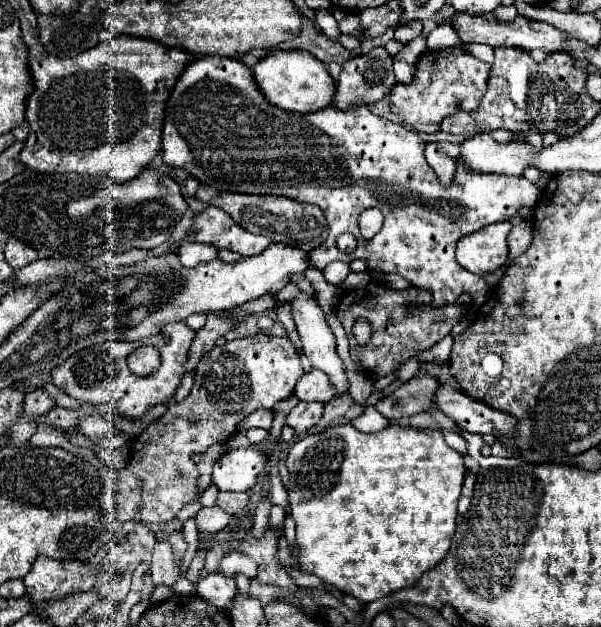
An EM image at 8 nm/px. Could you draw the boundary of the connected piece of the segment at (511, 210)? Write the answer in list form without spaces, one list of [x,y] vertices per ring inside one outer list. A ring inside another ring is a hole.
[[[214,54],[194,60],[176,82],[166,102],[162,156],[168,166],[188,170],[200,180],[200,184],[216,190],[284,196],[302,204],[320,206],[328,220],[330,236],[322,246],[308,252],[314,268],[322,270],[326,264],[338,258],[344,262],[360,258],[366,262],[368,272],[394,272],[414,286],[430,290],[434,296],[434,306],[438,308],[452,304],[462,292],[468,292],[480,306],[486,302],[490,292],[490,286],[482,276],[462,270],[462,266],[456,262],[454,250],[458,240],[480,230],[482,226],[504,222],[510,216],[516,216],[520,208],[532,210],[540,198],[540,190],[534,188],[524,176],[514,178],[506,174],[482,174],[470,170],[468,166],[462,168],[462,162],[456,162],[454,182],[450,186],[442,186],[422,154],[422,138],[416,132],[372,114],[366,106],[346,112],[338,110],[336,106],[310,114],[284,112],[266,102],[264,94],[254,82],[252,70],[246,64]],[[370,206],[382,210],[384,226],[370,242],[366,242],[358,230],[358,216]],[[340,232],[350,232],[356,236],[358,248],[352,254],[344,254],[336,248],[336,236],[340,236]]]

